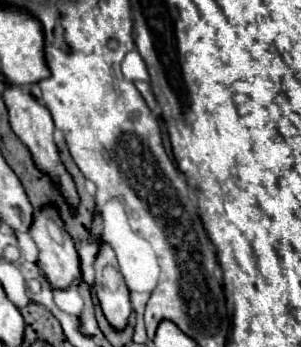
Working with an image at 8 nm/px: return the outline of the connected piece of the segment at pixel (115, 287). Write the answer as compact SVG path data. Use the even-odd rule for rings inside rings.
M108 245L100 247L94 269L96 269L94 291L98 295L102 313L116 331L122 331L128 325L132 307L130 307L128 287L126 287L124 277L118 269L112 247L108 247Z

